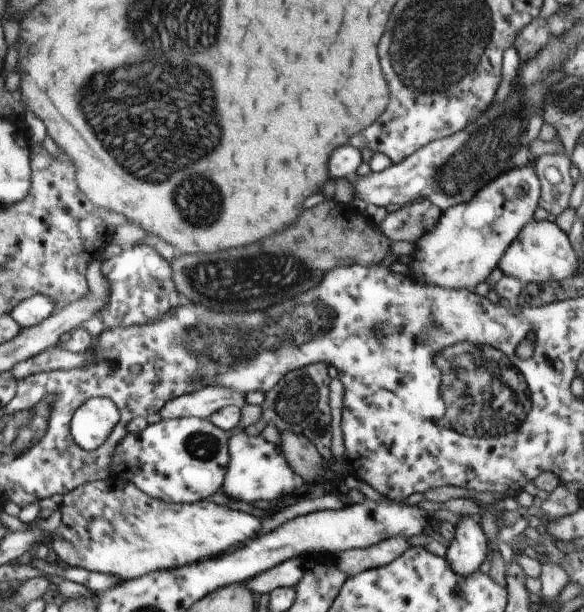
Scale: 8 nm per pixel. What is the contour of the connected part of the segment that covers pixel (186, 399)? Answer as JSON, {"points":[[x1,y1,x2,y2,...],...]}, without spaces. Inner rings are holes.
{"points":[[207,385,197,388,192,393,184,394,167,401,159,414,163,419,180,419,187,417,199,417,208,419,214,412,227,405,235,405,241,408,244,402,244,394,233,389]]}

